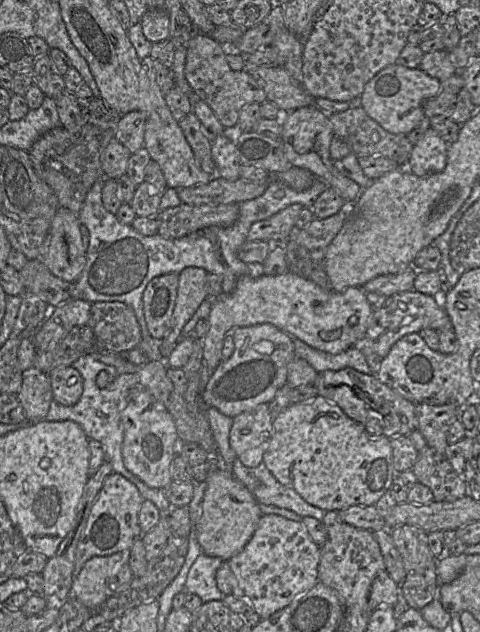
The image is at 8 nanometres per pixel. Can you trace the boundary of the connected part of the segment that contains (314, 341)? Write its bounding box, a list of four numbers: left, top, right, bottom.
[198,272,373,420]

